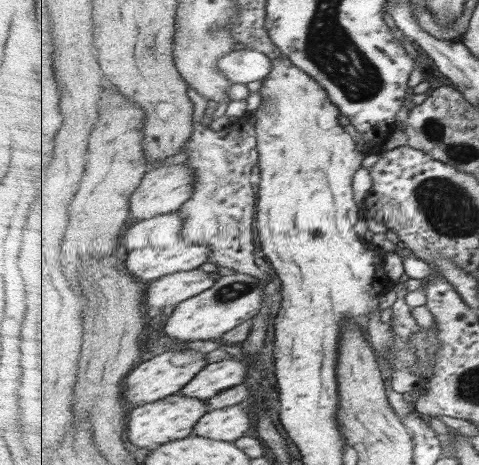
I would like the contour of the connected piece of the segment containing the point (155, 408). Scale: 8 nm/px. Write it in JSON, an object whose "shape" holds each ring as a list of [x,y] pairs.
{"shape":[[[177,393],[170,395],[169,398],[133,408],[128,413],[127,438],[129,443],[137,445],[139,449],[142,447],[155,449],[159,445],[165,446],[166,443],[193,435],[199,419],[210,411],[210,404],[206,401],[207,399],[197,399]]]}

